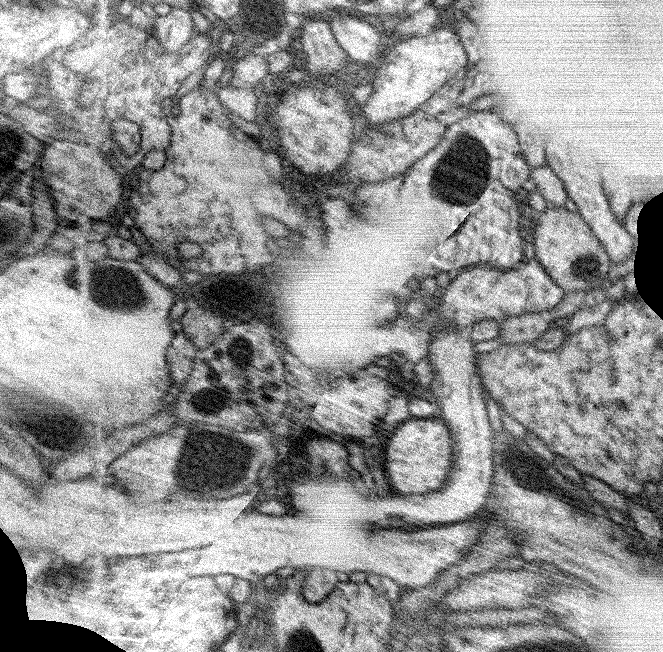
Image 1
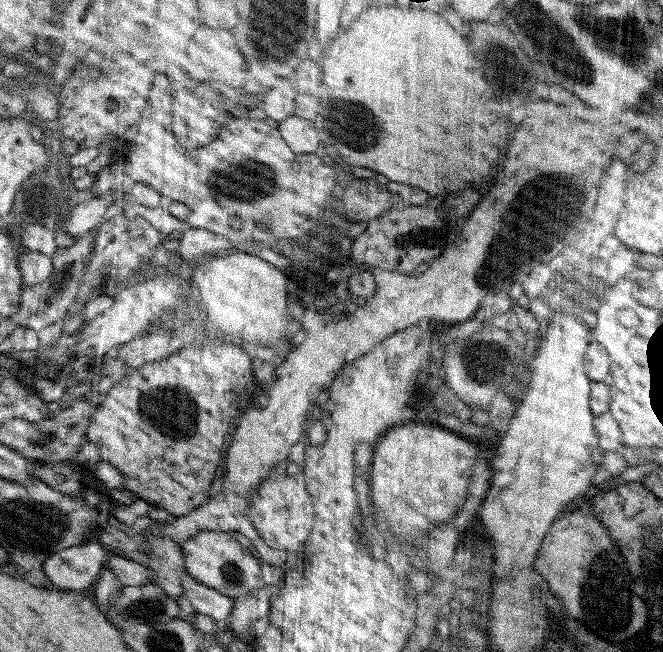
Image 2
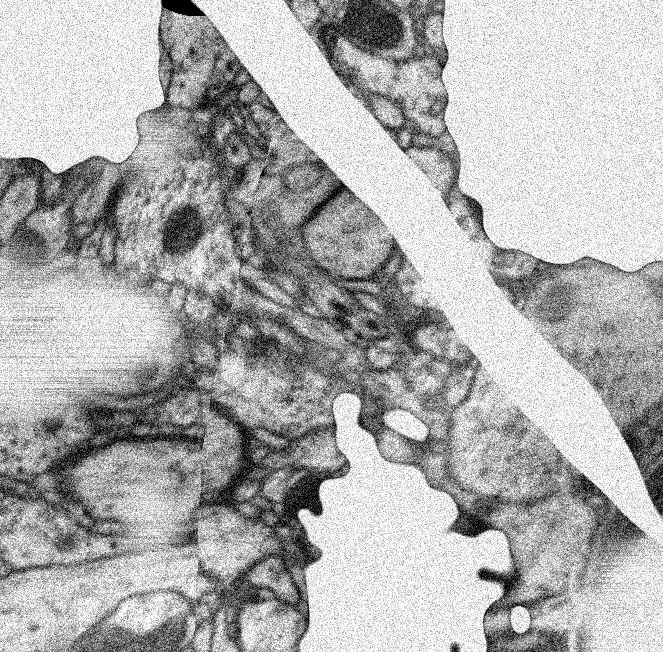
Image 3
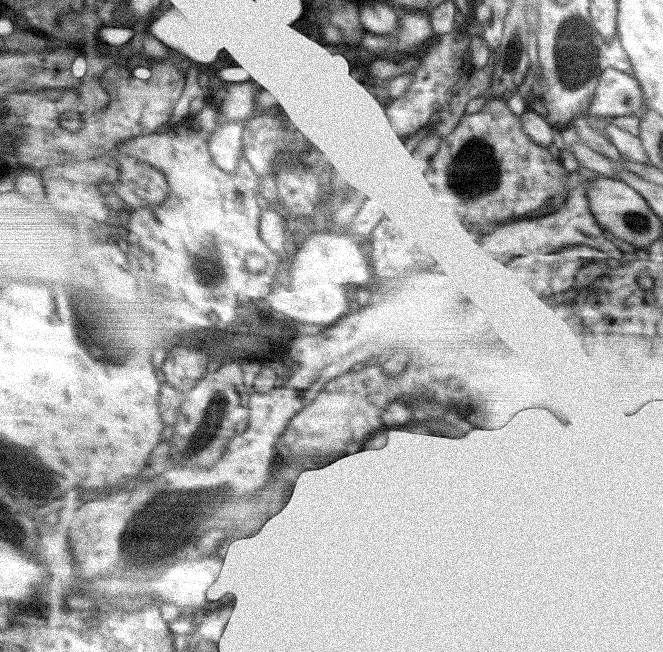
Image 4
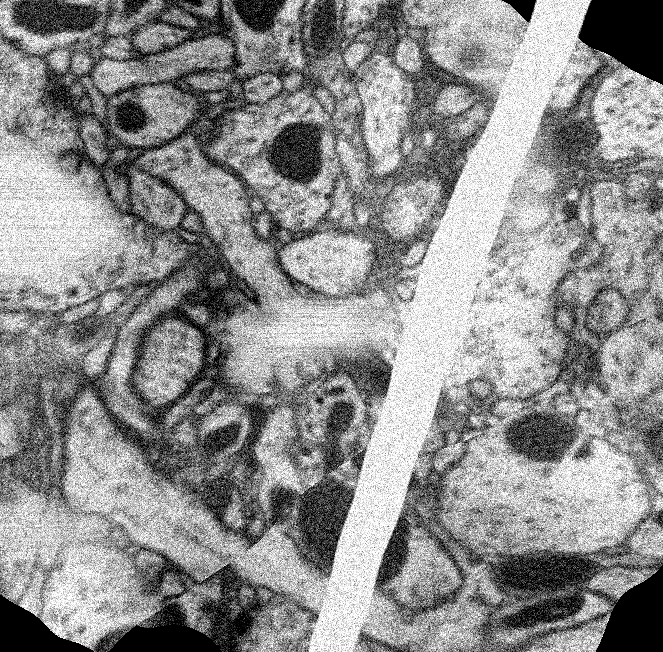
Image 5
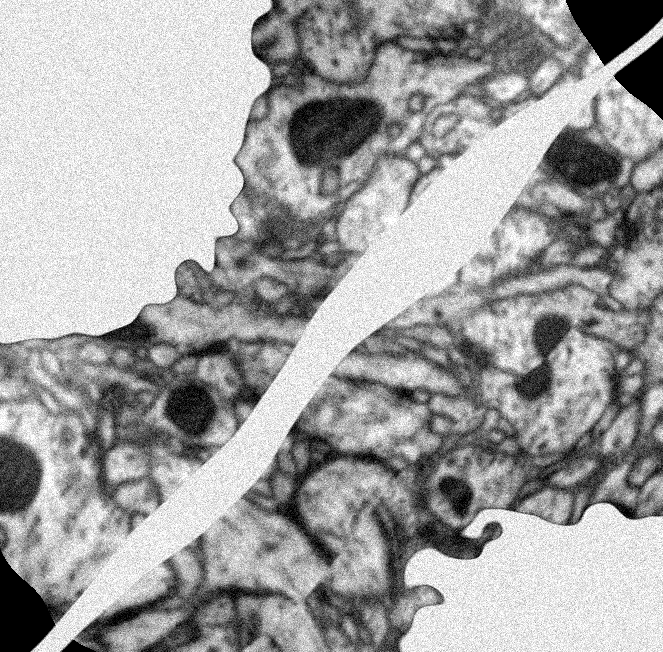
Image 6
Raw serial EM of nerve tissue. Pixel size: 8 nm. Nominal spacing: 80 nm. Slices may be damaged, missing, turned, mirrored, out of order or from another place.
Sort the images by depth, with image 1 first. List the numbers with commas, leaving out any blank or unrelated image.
1, 5, 4, 2, 6, 3

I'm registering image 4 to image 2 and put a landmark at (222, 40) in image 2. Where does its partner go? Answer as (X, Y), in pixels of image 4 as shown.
(54, 188)

